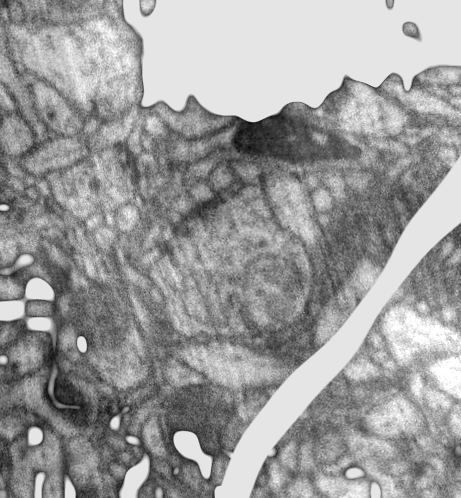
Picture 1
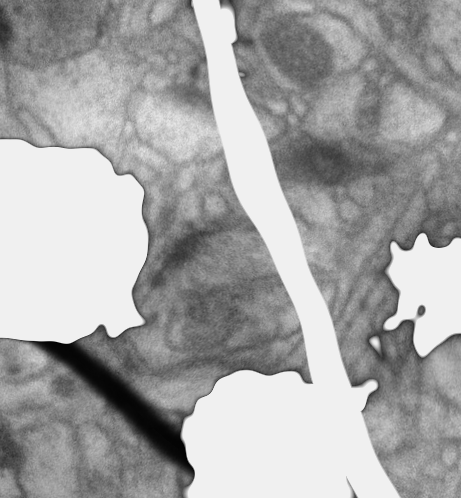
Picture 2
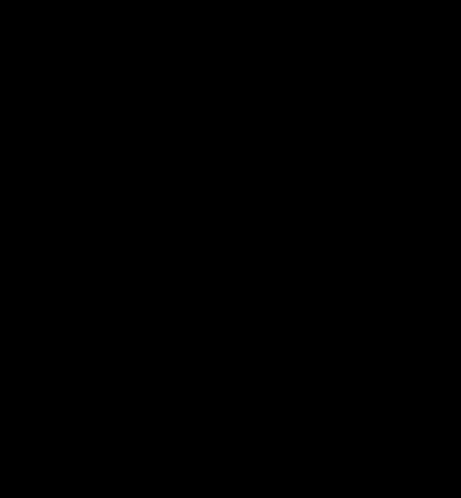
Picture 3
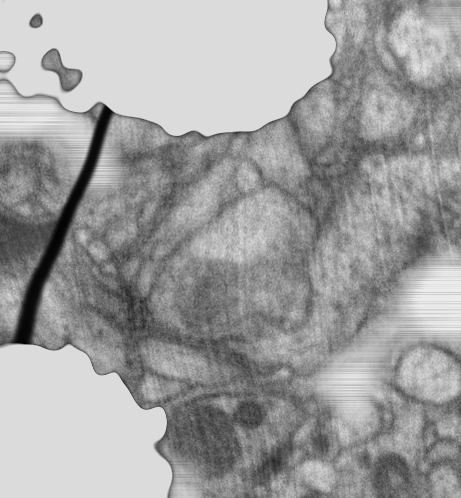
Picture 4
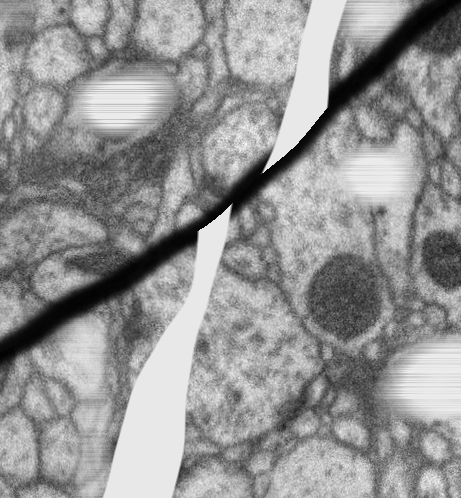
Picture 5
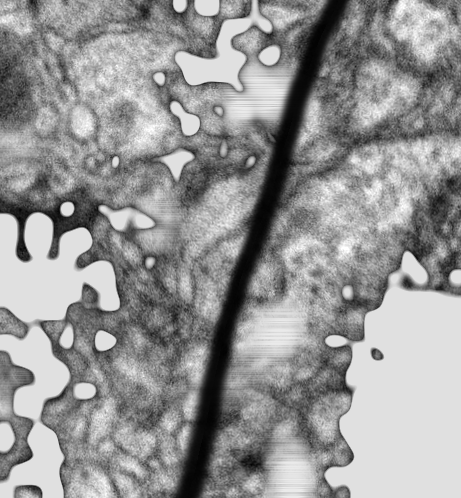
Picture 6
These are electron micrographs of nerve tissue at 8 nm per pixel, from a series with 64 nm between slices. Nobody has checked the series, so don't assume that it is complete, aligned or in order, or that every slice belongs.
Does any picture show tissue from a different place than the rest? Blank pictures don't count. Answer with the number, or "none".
5

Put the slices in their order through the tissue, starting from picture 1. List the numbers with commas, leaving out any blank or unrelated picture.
1, 2, 4, 6

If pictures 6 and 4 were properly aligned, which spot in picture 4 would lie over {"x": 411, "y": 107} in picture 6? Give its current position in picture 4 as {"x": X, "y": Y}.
{"x": 411, "y": 123}

